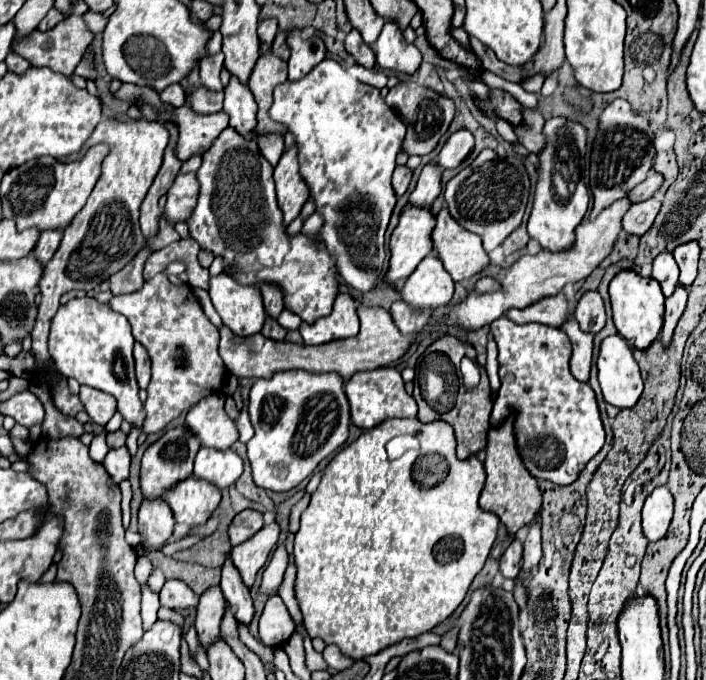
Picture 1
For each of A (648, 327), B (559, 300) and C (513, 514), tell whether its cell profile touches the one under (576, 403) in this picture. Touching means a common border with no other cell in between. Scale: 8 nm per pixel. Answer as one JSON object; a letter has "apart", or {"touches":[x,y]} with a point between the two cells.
{"A":"apart","B":{"touches":[530,322]},"C":{"touches":[516,442]}}

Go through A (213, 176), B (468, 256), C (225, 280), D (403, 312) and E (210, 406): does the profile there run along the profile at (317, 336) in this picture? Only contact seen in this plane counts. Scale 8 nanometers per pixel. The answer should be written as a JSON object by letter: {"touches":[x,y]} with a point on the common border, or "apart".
{"A":{"touches":[322,316]},"B":"apart","C":"apart","D":"apart","E":"apart"}

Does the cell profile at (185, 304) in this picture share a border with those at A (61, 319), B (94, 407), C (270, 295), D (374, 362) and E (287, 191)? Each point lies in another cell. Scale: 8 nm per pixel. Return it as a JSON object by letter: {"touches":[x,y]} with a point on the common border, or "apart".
{"A":{"touches":[126,319]},"B":"apart","C":"apart","D":{"touches":[220,354]},"E":"apart"}

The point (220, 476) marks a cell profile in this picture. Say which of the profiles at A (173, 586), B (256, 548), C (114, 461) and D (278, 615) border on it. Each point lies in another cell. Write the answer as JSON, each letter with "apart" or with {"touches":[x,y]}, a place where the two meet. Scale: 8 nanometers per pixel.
{"A":"apart","B":"apart","C":"apart","D":"apart"}

